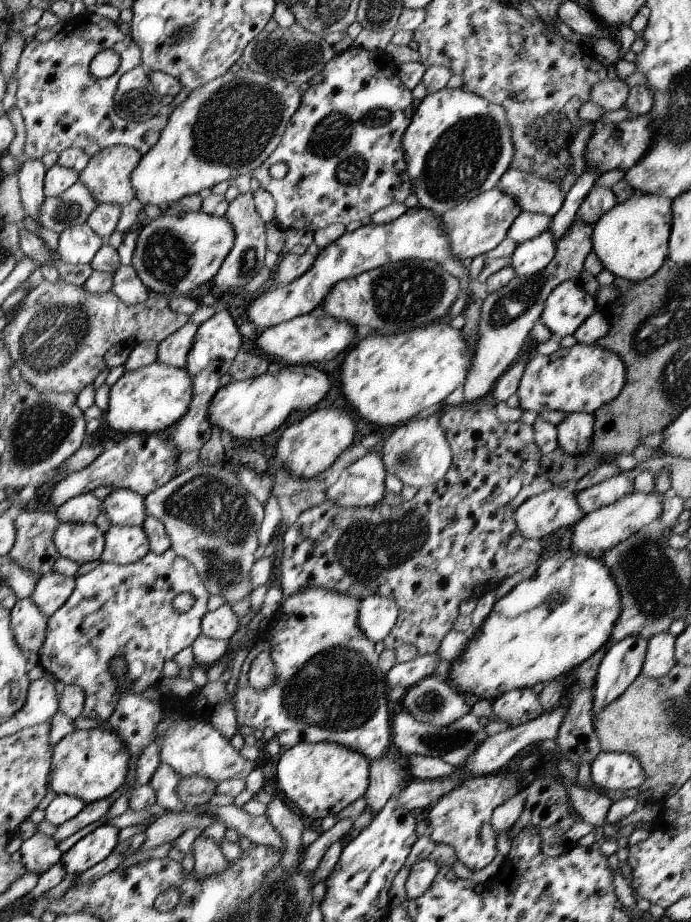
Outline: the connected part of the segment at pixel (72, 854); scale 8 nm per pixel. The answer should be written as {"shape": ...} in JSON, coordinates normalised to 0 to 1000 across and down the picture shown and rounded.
{"shape":[[[158,894],[140,896],[111,911],[87,928],[85,937],[96,948],[111,949],[152,933],[168,919],[171,898]]]}

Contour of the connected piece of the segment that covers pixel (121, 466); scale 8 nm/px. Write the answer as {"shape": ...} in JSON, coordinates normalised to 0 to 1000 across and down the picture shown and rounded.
{"shape":[[[182,471],[172,477],[159,477],[140,497],[117,510],[94,515],[81,523],[71,537],[71,548],[77,551],[103,539],[132,534],[145,527],[164,527],[166,530],[190,530],[208,539],[256,514],[256,490],[239,472]]]}

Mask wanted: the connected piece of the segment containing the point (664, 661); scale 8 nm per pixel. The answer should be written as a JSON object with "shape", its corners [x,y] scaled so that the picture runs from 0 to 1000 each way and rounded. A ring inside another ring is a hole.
{"shape":[[[968,684],[957,685],[942,690],[935,696],[933,711],[926,730],[933,735],[957,735],[971,727],[977,718],[974,714],[974,698],[977,691]]]}

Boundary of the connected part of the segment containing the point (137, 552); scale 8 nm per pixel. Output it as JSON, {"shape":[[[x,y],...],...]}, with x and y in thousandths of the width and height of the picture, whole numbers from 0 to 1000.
{"shape":[[[159,570],[151,578],[146,610],[190,612],[216,598],[214,586],[205,570]]]}

